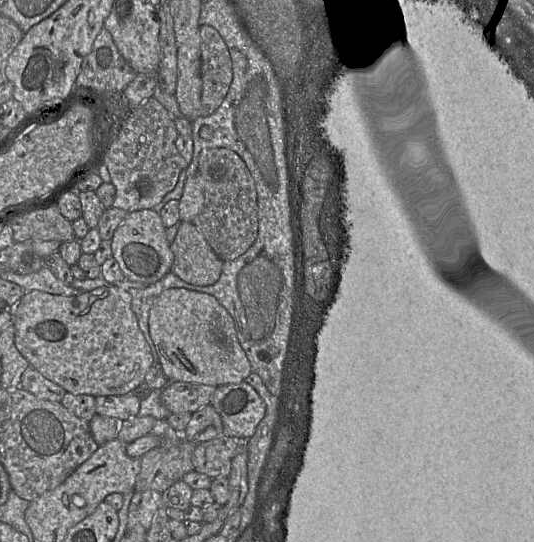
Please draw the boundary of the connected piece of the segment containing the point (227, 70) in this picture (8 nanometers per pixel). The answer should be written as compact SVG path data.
M210 25L200 26L201 37L201 106L188 118L191 122L216 111L232 81L232 61L227 45L219 32Z

